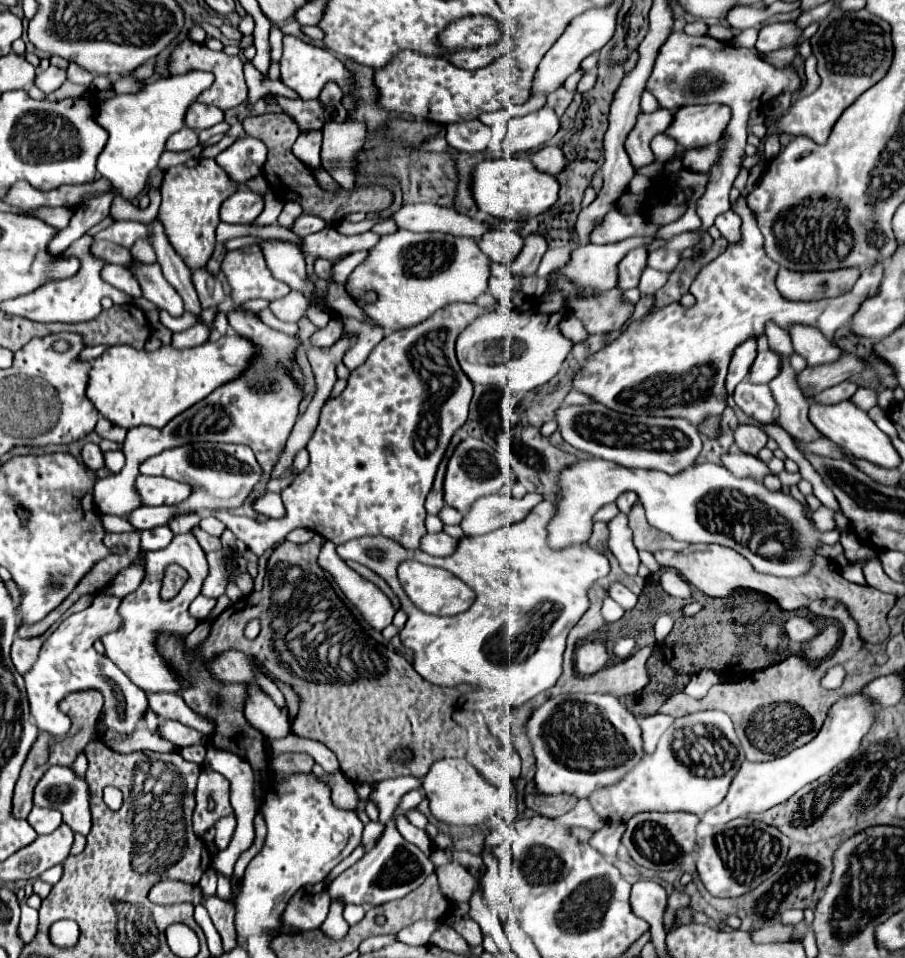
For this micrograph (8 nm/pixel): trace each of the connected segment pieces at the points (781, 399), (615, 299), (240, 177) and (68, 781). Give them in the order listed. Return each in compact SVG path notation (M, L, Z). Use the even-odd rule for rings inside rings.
M783 359L781 373L773 379L773 383L769 383L769 389L779 405L777 423L797 441L811 443L815 439L823 439L823 435L813 427L813 423L809 423L809 401L799 391L795 377L797 373L791 369L789 359Z
M615 287L597 299L571 299L569 311L583 323L589 335L621 329L635 311L635 305L623 299L623 291Z
M241 137L229 149L217 155L217 165L233 179L237 185L245 185L249 179L263 173L267 161L267 147L253 137Z
M51 767L35 787L33 803L61 811L63 821L83 837L91 829L89 791L83 779L77 779L71 767Z

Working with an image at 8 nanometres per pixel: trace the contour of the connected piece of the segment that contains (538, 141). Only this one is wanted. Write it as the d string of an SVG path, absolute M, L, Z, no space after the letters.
M541 107L523 117L513 117L507 125L507 135L503 149L507 155L517 155L525 151L539 149L545 145L559 129L559 117L551 107Z

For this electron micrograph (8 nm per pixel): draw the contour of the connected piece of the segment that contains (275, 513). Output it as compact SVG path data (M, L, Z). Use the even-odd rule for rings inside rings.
M265 487L261 489L259 497L253 501L253 509L265 515L265 517L281 517L283 515L283 503L279 493L271 493Z

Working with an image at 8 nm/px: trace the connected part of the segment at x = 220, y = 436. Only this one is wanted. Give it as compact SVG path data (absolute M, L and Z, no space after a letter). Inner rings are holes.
M231 309L227 311L229 325L243 337L251 339L255 345L261 347L261 357L255 365L251 365L239 379L233 383L225 383L223 387L215 389L213 395L209 395L205 401L195 403L189 407L189 411L183 411L177 415L177 419L171 419L165 427L133 427L127 433L127 439L123 443L123 453L127 457L127 465L117 475L97 479L93 487L95 505L101 513L118 515L129 513L137 507L141 507L135 479L139 477L139 463L147 457L159 455L161 451L169 447L181 447L185 443L195 441L217 441L217 443L243 443L253 449L257 463L261 465L261 481L259 485L267 485L273 473L273 467L277 465L277 459L281 457L281 451L285 449L285 439L289 437L295 421L297 421L297 407L301 401L301 391L295 387L293 379L287 375L287 361L289 357L295 357L295 345L297 339L289 337L269 325L265 325L255 311L247 309Z

